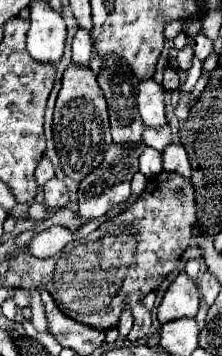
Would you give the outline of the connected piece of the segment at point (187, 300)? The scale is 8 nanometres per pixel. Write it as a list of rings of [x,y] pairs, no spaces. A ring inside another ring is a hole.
[[[181,272],[175,282],[167,288],[163,302],[159,306],[157,318],[161,324],[179,320],[179,318],[193,318],[199,310],[199,288],[197,282],[191,280],[185,272]]]

